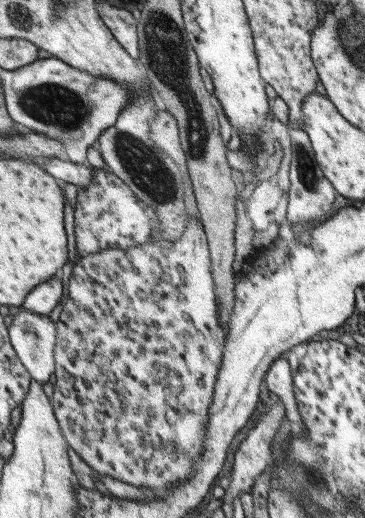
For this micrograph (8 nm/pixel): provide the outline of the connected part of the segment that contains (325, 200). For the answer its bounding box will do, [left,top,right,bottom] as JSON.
[286,126,335,225]

